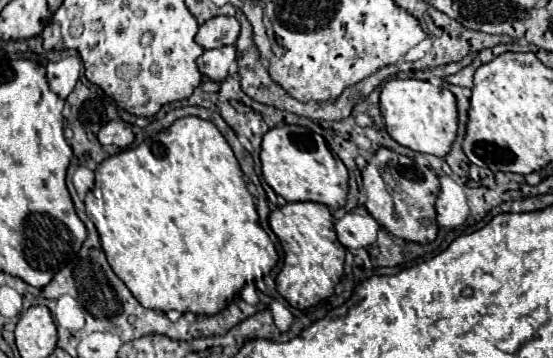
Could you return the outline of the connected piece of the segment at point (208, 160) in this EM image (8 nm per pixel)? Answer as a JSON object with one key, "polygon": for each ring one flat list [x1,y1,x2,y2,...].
{"polygon":[[196,116,180,118,170,128,146,138,140,146,126,148,110,158,106,158,104,162,100,162,95,170,94,188,84,199,84,204,86,214,94,222,96,230,100,234,101,246,106,252,110,268,128,286,132,296,144,308,150,308,150,310,162,310,162,312,178,310,182,314,192,312,196,316,214,316,216,312,224,310,247,283,255,282,269,274,278,262,278,254,276,254,276,248,274,248,270,236,258,224,254,198,246,190,246,182,242,180,242,170,238,166,238,160,236,160,232,148,228,146,224,136,220,134,220,130,212,122,196,118]]}

